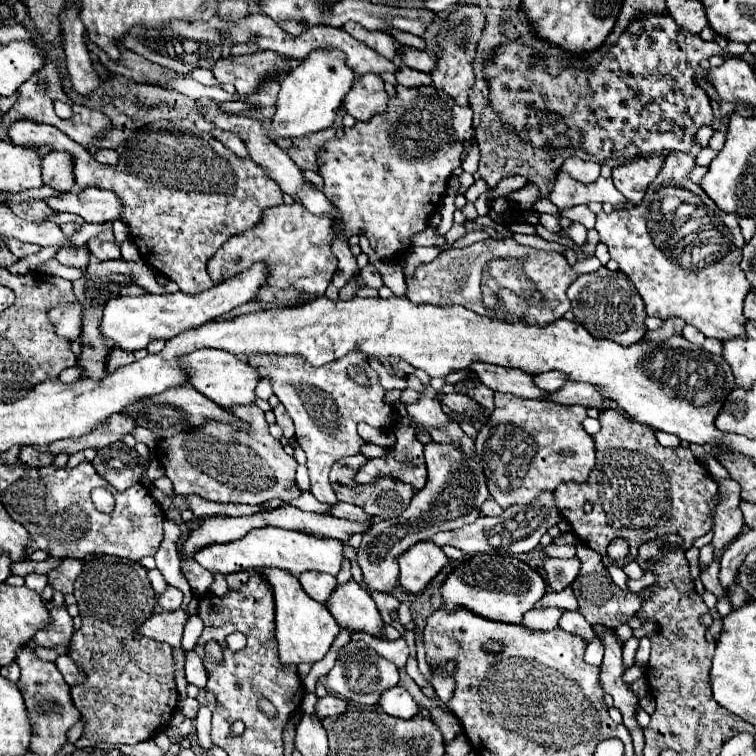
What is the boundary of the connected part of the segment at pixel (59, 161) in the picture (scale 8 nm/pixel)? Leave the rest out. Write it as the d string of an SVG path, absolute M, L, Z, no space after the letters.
M50 152L42 160L44 184L58 192L68 192L76 184L74 180L74 158L68 152Z

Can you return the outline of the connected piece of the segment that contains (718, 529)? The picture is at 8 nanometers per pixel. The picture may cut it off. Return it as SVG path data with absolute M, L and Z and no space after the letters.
M714 478L714 480L718 484L720 500L712 512L712 522L714 522L712 524L712 532L714 532L712 544L716 550L722 550L744 530L744 518L738 508L741 502L741 487L732 478L726 478L726 480Z

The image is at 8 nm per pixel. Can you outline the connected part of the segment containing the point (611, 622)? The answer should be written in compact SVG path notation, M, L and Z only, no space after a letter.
M578 544L576 546L576 556L580 558L582 562L582 568L580 568L580 574L576 576L576 580L572 582L572 590L578 598L578 612L590 622L590 624L604 624L604 626L610 626L610 628L616 628L620 624L624 624L630 616L634 616L634 612L640 610L640 604L642 604L642 598L648 594L648 588L644 588L640 594L632 594L632 592L624 592L620 590L610 574L606 572L602 560L600 560L600 554L592 552L592 548L584 546L584 544Z

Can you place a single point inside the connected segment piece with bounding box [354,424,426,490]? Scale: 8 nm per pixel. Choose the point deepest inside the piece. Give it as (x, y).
(404, 461)

